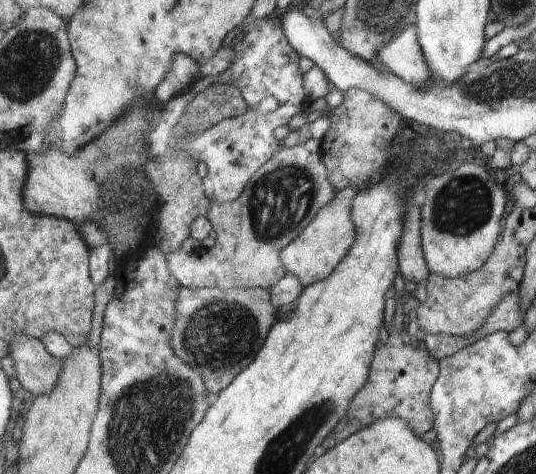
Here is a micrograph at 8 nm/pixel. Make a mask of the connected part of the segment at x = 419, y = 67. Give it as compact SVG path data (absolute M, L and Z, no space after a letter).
M414 24L408 25L400 34L395 35L393 40L379 51L379 63L390 73L413 86L424 84L433 76L419 45Z

